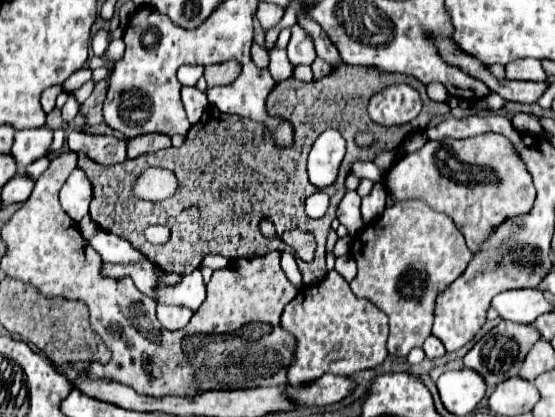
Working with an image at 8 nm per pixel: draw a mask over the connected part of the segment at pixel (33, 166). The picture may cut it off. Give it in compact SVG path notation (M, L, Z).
M46 155L46 157L40 157L38 161L34 161L34 163L30 163L30 165L26 167L26 173L30 173L30 177L38 179L38 177L48 169L48 165L50 165L50 157L48 157L48 155Z

